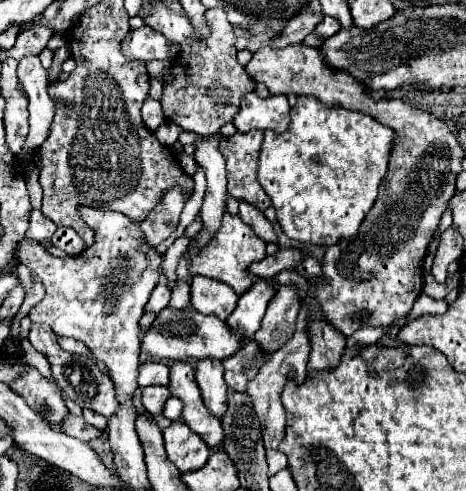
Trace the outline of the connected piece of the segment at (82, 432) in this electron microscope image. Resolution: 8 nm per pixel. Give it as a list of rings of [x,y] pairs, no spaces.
[[[68,414],[68,418],[58,428],[60,428],[60,432],[64,432],[68,436],[74,436],[78,440],[84,440],[84,442],[90,442],[92,438],[96,438],[96,436],[102,434],[100,430],[88,426],[82,416],[74,416],[74,414]]]

